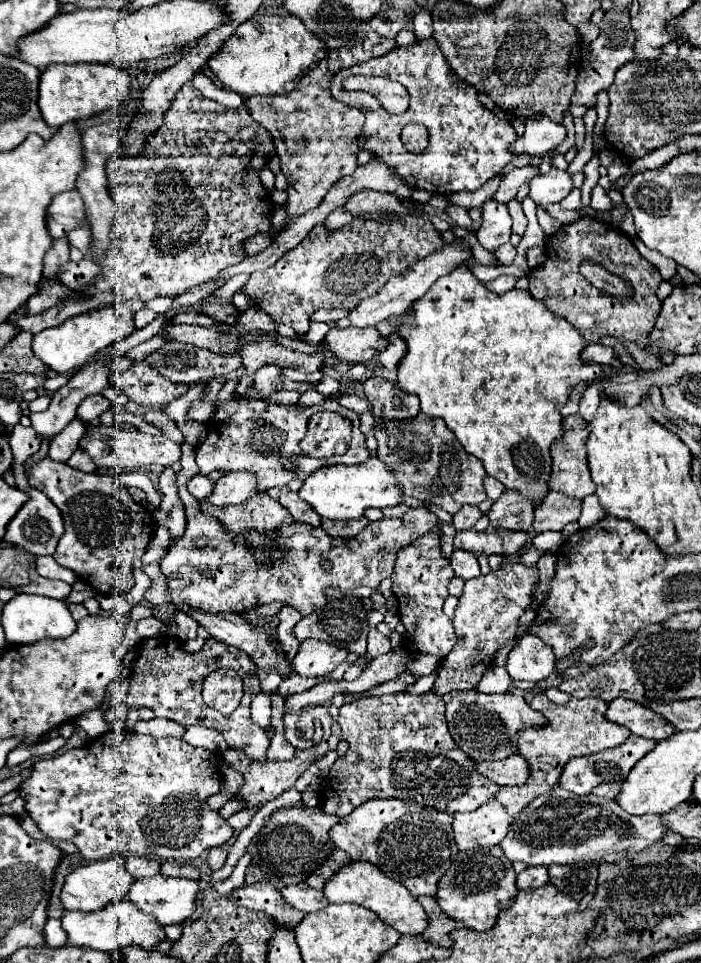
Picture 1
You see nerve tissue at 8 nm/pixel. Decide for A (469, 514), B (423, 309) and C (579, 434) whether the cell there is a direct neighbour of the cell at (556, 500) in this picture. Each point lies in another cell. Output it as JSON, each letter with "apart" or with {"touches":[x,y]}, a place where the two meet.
{"A":"apart","B":{"touches":[543,499]},"C":{"touches":[567,494]}}

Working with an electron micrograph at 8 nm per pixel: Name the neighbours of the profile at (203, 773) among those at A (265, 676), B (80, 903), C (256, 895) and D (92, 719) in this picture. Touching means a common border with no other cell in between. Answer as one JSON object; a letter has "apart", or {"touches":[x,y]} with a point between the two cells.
{"A":"apart","B":{"touches":[107,858]},"C":"apart","D":{"touches":[100,735]}}

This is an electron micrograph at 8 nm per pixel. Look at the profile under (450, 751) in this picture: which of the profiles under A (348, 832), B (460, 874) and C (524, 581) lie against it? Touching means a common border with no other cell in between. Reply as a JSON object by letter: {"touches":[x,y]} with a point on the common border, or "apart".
{"A":{"touches":[402,800]},"B":"apart","C":{"touches":[437,692]}}

